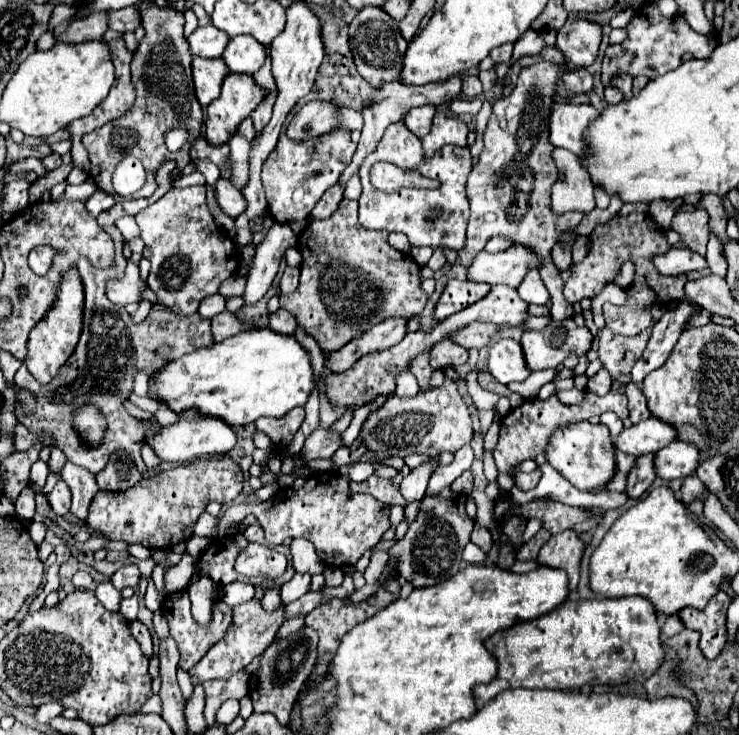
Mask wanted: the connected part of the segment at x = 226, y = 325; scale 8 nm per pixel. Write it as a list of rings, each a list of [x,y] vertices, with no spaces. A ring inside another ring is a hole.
[[[224,311],[212,319],[212,337],[216,339],[216,343],[220,343],[220,341],[224,341],[224,339],[228,339],[240,331],[248,331],[254,327],[256,327],[254,323],[244,323],[236,315]]]

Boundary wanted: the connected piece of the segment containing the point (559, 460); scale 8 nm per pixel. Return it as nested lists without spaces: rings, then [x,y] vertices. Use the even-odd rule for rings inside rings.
[[[588,421],[562,425],[552,433],[544,453],[548,463],[576,489],[590,491],[592,487],[600,487],[600,483],[608,483],[608,479],[612,479],[614,447],[610,431],[604,425],[592,425]]]

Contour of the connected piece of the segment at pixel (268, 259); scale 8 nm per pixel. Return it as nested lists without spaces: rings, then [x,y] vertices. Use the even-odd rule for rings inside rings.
[[[274,223],[270,227],[266,237],[260,241],[260,245],[256,245],[254,263],[244,293],[246,303],[256,303],[266,295],[278,273],[280,257],[286,253],[288,247],[296,245],[296,239],[298,239],[296,233],[286,223]]]

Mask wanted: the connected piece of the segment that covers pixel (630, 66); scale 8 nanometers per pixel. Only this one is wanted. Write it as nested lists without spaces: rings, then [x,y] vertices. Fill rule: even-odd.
[[[646,3],[636,11],[636,15],[626,25],[626,33],[628,33],[628,37],[622,43],[610,45],[606,49],[606,55],[602,61],[604,85],[610,85],[610,77],[616,71],[628,71],[632,77],[646,75],[646,77],[654,79],[660,73],[664,73],[662,69],[676,69],[682,63],[684,53],[691,53],[696,59],[706,59],[714,51],[712,39],[696,33],[684,21],[682,15],[674,15],[670,19],[664,17],[654,3]]]

